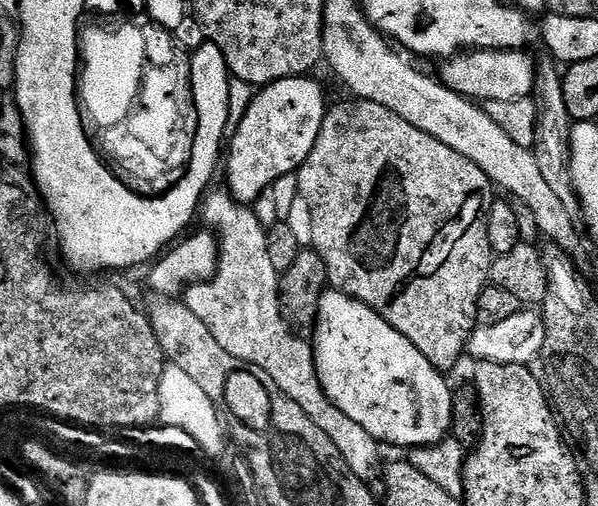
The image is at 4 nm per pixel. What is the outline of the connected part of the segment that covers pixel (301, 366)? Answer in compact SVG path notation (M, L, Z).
M228 191L212 192L204 197L199 220L205 223L202 225L206 229L215 233L219 241L217 273L212 280L202 280L200 284L191 284L184 289L184 304L199 322L203 322L203 326L207 326L207 330L211 330L211 334L215 334L215 342L219 342L227 354L235 354L235 358L251 362L259 366L259 370L267 370L275 386L279 386L291 402L299 402L299 410L303 410L303 414L307 414L307 418L311 418L311 422L335 442L335 450L343 454L347 466L351 466L358 478L373 482L379 476L382 445L367 434L359 422L347 418L339 406L325 397L312 343L304 336L295 335L287 322L283 322L279 310L279 274L267 255L269 234L266 225L261 225L252 207L240 204Z

